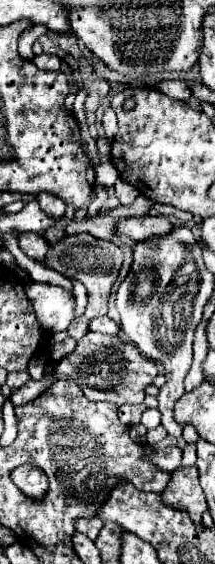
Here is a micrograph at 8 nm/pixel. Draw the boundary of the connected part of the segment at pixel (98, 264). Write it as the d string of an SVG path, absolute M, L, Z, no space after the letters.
M68 235L56 245L50 245L50 251L46 255L46 261L70 261L70 277L78 279L88 289L88 307L84 314L74 320L67 332L76 340L80 340L88 332L88 321L98 315L106 315L108 311L108 295L110 287L118 277L118 269L122 265L122 251L112 243L104 239L94 239L92 235Z

